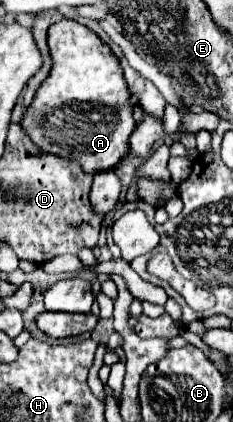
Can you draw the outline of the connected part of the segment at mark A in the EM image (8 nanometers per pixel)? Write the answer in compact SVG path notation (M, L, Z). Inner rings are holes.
M57 19L49 27L47 43L53 59L51 75L27 107L23 129L39 149L79 161L91 175L113 169L129 153L127 139L135 129L131 93L119 59L91 29L71 19Z

